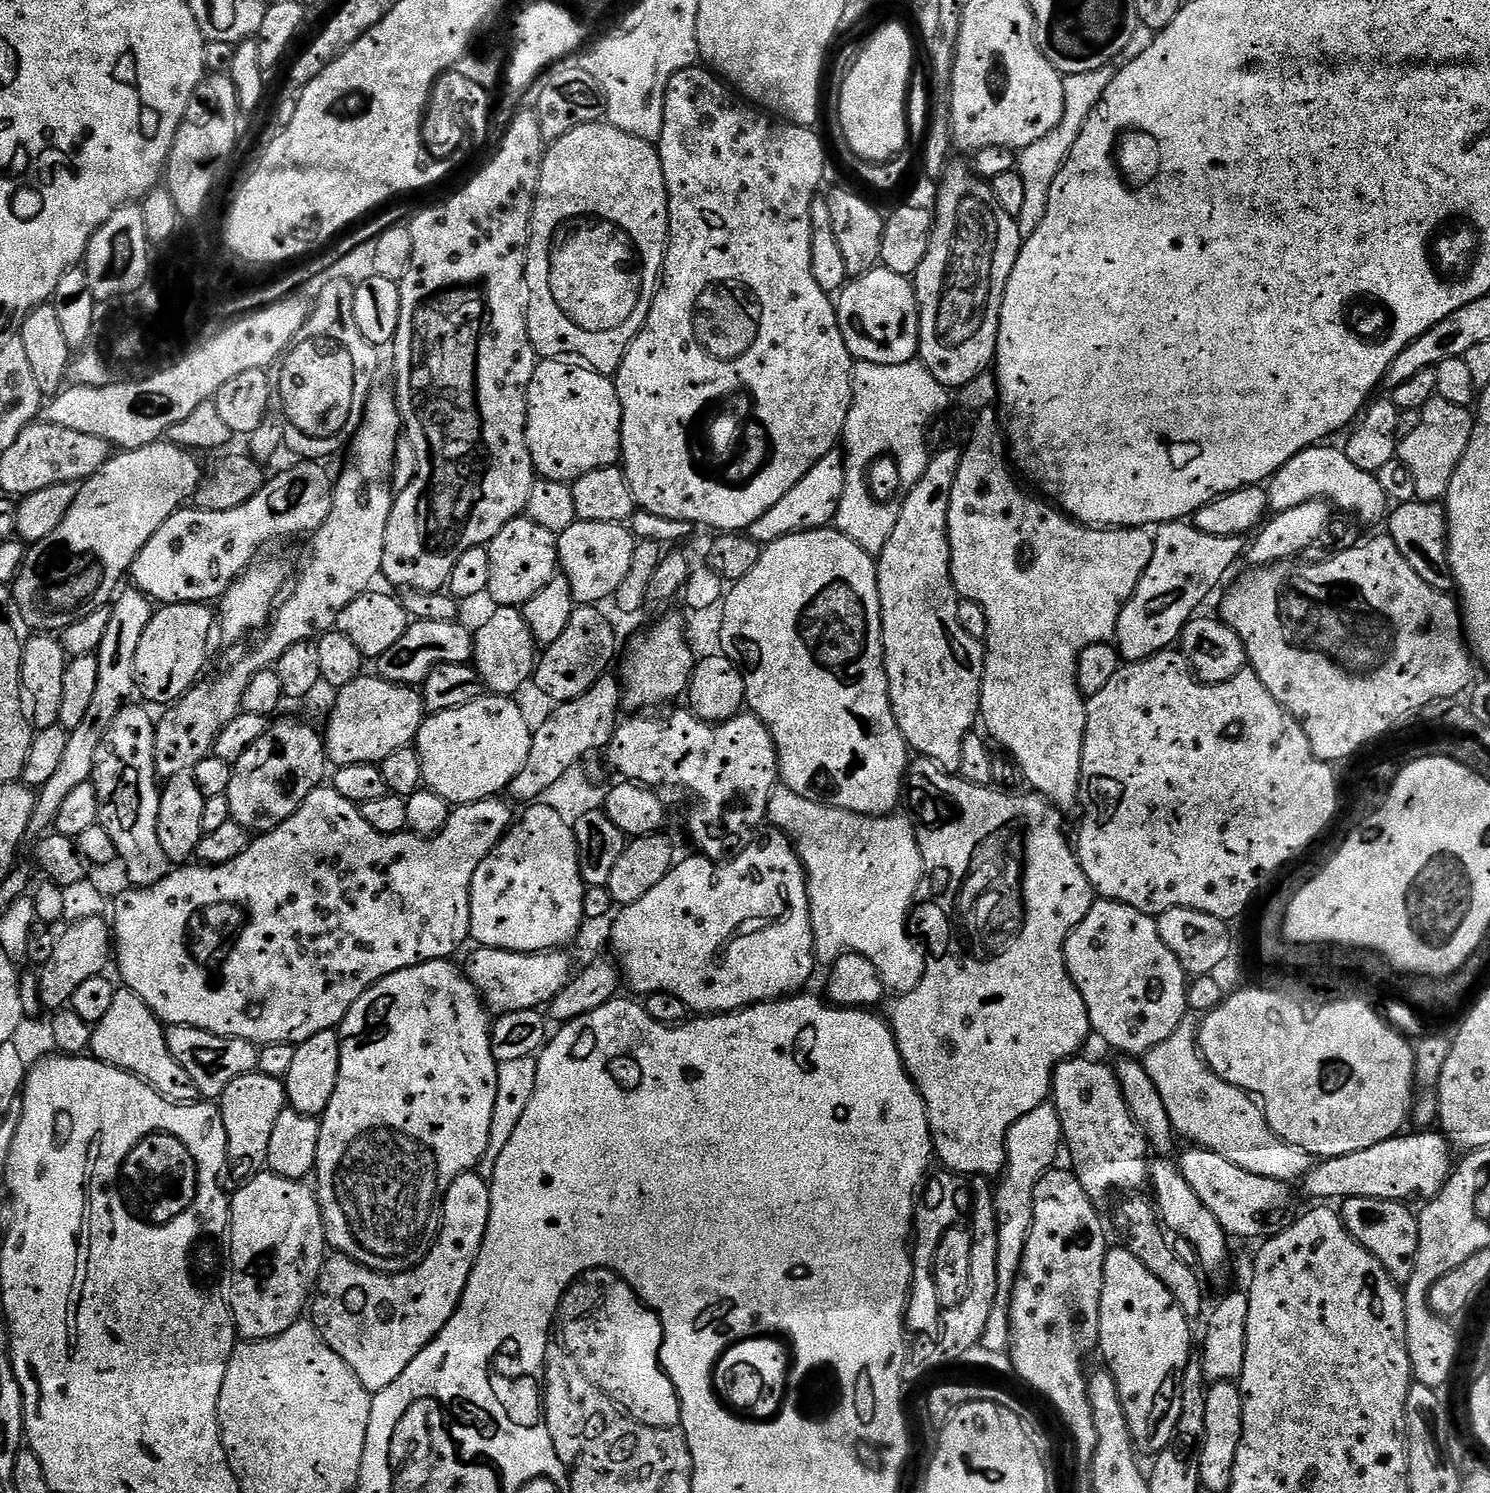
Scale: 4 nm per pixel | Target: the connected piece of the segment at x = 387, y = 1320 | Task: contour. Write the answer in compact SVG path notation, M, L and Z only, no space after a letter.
M475 1171L463 1172L452 1183L444 1199L440 1234L434 1246L423 1262L409 1272L375 1272L372 1268L363 1268L357 1260L339 1254L325 1259L316 1279L310 1316L318 1331L324 1335L324 1341L338 1354L338 1358L342 1358L342 1362L346 1362L346 1366L350 1366L350 1370L354 1370L358 1382L362 1382L366 1391L375 1394L386 1390L386 1386L390 1386L390 1382L394 1382L394 1378L398 1378L398 1374L402 1374L402 1370L406 1370L406 1366L410 1366L410 1362L414 1362L422 1349L444 1329L446 1322L450 1322L460 1305L466 1282L474 1270L474 1262L482 1250L491 1209L489 1181Z

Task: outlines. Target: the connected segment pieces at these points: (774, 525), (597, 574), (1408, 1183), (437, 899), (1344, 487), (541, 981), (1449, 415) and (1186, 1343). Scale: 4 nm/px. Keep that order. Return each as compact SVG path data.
M833 450L826 458L818 458L818 462L798 482L798 486L790 489L790 494L782 494L782 498L758 522L747 528L747 535L755 544L767 546L778 538L789 536L792 532L812 532L815 528L829 527L838 514L838 502L842 502L842 486L846 486L846 470L844 469L843 451Z
M576 520L568 529L559 534L556 541L560 559L558 568L570 582L573 601L580 606L600 606L603 605L603 600L611 601L615 597L618 586L622 586L630 570L630 561L634 558L634 546L637 542L636 537L632 535L631 527L610 522Z
M1416 1130L1413 1136L1401 1134L1392 1136L1386 1142L1378 1142L1378 1146L1370 1146L1370 1150L1358 1150L1354 1154L1345 1156L1330 1156L1313 1163L1312 1169L1302 1178L1304 1192L1313 1196L1316 1202L1343 1202L1357 1196L1358 1198L1378 1198L1379 1200L1407 1201L1407 1196L1437 1196L1442 1186L1452 1174L1454 1159L1452 1160L1453 1145L1440 1130Z
M321 786L315 788L302 802L302 806L288 820L283 820L280 824L270 832L257 835L255 839L249 843L246 850L242 850L242 854L238 854L238 858L234 858L225 864L210 864L207 866L195 866L196 868L184 868L188 866L180 866L177 870L169 871L167 878L162 882L158 882L149 888L138 888L135 886L128 887L124 892L118 893L114 897L114 903L110 908L110 920L114 925L114 964L120 967L120 976L123 987L128 988L132 992L138 994L138 998L142 998L146 1002L146 1006L150 1006L152 1013L161 1020L165 1025L171 1024L189 1024L192 1030L202 1029L207 1032L213 1032L219 1036L233 1036L234 1038L242 1038L257 1046L266 1044L294 1044L298 1045L306 1042L306 1038L314 1038L314 1034L322 1034L322 1030L339 1029L340 1023L344 1021L344 1015L350 1010L350 1006L354 1004L366 992L375 985L383 977L388 977L390 974L398 970L408 969L410 966L420 965L422 962L451 959L460 946L466 941L469 941L471 932L470 924L470 900L469 894L472 893L472 879L474 878L474 870L478 870L478 866L482 866L482 862L490 854L490 850L494 850L494 846L500 839L508 833L509 828L514 824L514 812L512 816L513 805L504 798L493 798L491 800L479 800L473 804L462 804L453 807L448 813L448 821L446 826L434 836L417 836L411 830L405 830L398 834L382 834L378 830L374 830L374 826L370 826L370 822L366 822L366 818L362 818L359 807L352 804L346 798L342 798L342 794L338 794L338 790L334 790L331 786Z
M1313 446L1294 454L1286 466L1278 469L1267 485L1268 506L1273 513L1285 512L1294 506L1302 506L1302 502L1326 500L1329 505L1341 508L1341 513L1355 514L1361 525L1376 524L1385 519L1390 511L1388 496L1380 485L1379 475L1358 470L1350 458L1339 447Z
M502 948L475 949L472 965L467 965L468 980L480 991L489 1011L496 1016L514 1014L518 1010L540 1010L551 1005L552 999L570 983L574 975L567 951L506 952Z
M1434 398L1427 406L1419 409L1420 421L1412 429L1403 433L1398 444L1398 460L1408 467L1412 475L1412 488L1415 499L1443 501L1450 490L1450 480L1458 470L1458 462L1462 462L1462 454L1466 454L1466 446L1472 437L1474 416L1463 404L1446 402Z
M1127 1246L1109 1247L1106 1254L1106 1262L1104 1263L1104 1281L1102 1282L1102 1302L1100 1303L1100 1339L1098 1341L1098 1352L1104 1355L1107 1371L1112 1373L1114 1382L1118 1386L1118 1394L1122 1398L1122 1406L1126 1410L1126 1422L1130 1426L1130 1434L1132 1441L1136 1443L1137 1453L1156 1452L1152 1454L1160 1454L1160 1452L1171 1445L1176 1427L1178 1426L1178 1418L1182 1418L1182 1378L1189 1360L1193 1359L1194 1350L1192 1352L1192 1328L1189 1317L1182 1314L1182 1310L1174 1302L1174 1298L1170 1294L1170 1290L1166 1290L1166 1286L1162 1286L1162 1282L1158 1282L1158 1278L1150 1270L1146 1270L1146 1266L1142 1266L1142 1262L1138 1262L1138 1258L1134 1258L1134 1254Z

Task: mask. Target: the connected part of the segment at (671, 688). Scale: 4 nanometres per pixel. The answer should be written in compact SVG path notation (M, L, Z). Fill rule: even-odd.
M664 616L653 628L648 628L632 644L624 665L618 671L622 681L622 700L632 710L652 710L655 704L664 704L675 696L683 697L692 678L694 653L689 644L689 629L683 616Z

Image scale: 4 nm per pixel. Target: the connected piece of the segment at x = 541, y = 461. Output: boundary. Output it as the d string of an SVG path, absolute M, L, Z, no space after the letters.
M544 358L537 363L528 387L526 418L526 446L530 450L537 477L568 484L594 470L613 467L621 459L621 430L622 406L616 385L609 377L568 358Z

